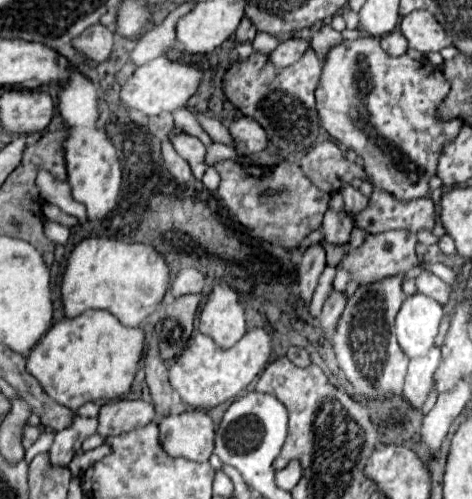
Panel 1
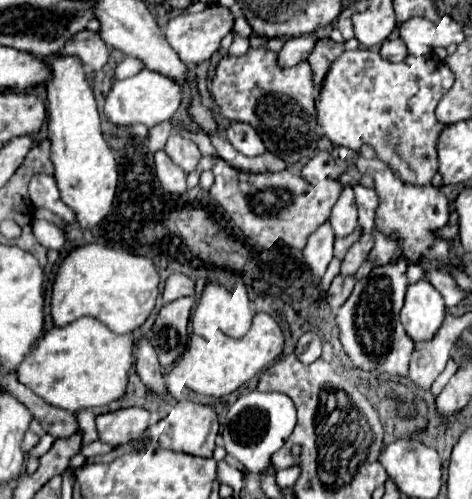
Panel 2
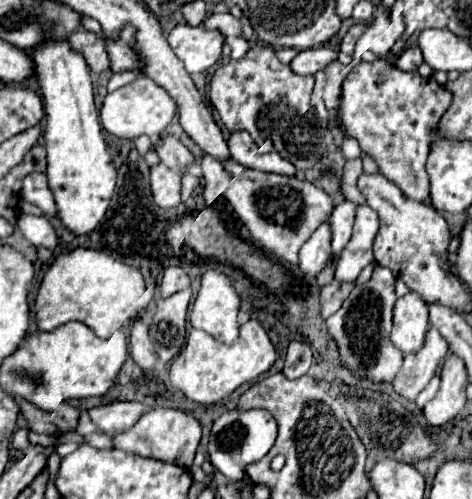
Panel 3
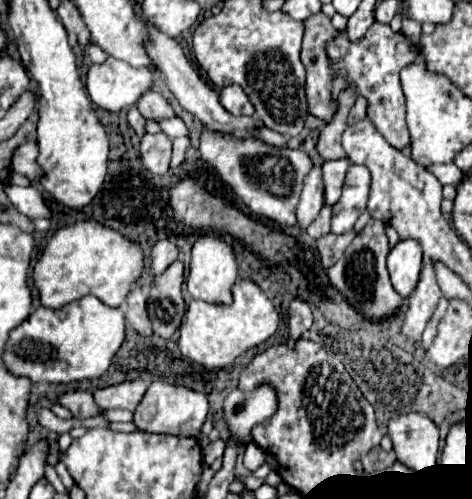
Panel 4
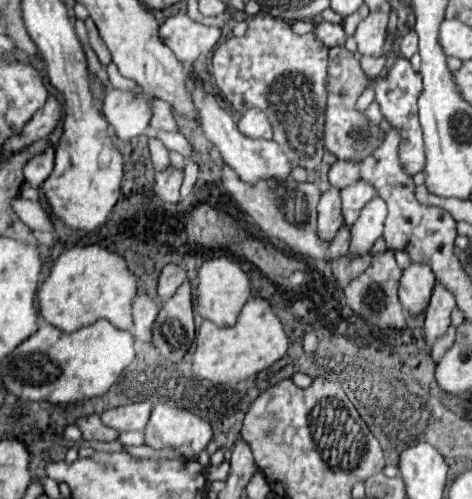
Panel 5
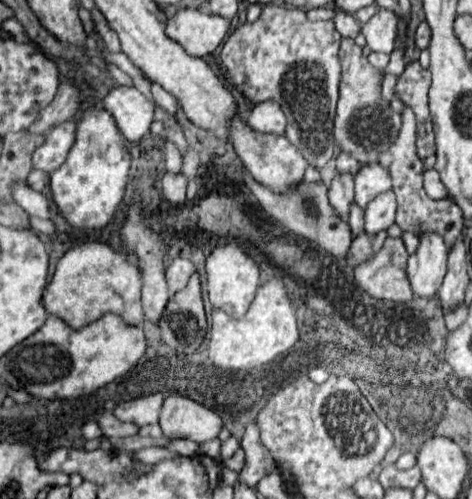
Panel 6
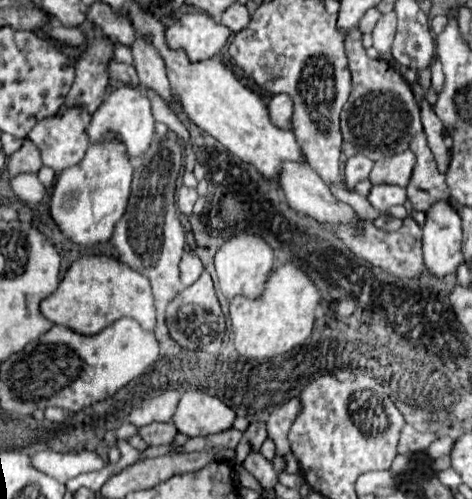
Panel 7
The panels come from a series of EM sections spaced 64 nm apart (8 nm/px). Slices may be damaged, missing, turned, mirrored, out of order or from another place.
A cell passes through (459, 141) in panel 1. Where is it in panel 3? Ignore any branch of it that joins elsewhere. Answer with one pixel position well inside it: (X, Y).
(461, 172)

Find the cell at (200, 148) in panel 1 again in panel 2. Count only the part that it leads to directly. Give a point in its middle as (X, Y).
(185, 153)

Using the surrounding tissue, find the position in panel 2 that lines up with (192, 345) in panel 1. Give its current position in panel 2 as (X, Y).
(187, 352)

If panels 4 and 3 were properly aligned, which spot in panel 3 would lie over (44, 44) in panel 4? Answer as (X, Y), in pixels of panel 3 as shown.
(61, 71)

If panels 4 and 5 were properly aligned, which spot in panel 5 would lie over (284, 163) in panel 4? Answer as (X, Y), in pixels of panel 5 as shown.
(299, 191)

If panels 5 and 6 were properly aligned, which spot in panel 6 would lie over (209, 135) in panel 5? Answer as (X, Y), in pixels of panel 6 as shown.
(219, 127)

